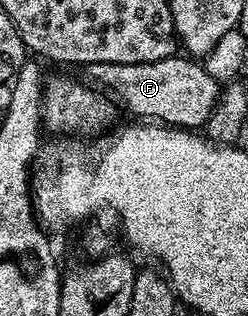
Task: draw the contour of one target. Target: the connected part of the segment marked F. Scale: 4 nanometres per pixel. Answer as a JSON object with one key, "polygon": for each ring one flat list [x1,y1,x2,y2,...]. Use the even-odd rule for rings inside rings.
{"polygon":[[190,57,178,58,151,63,88,63,81,68,80,75,87,84,109,93,124,105,126,102,134,115,147,115,150,118,147,120,179,129,205,128,208,117,218,104,220,85,208,77,201,62]]}

